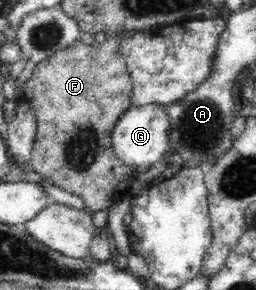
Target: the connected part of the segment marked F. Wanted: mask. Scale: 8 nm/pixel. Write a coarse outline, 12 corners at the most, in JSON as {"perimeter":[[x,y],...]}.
{"perimeter":[[122,35],[42,58],[31,169],[89,213],[130,196]]}

